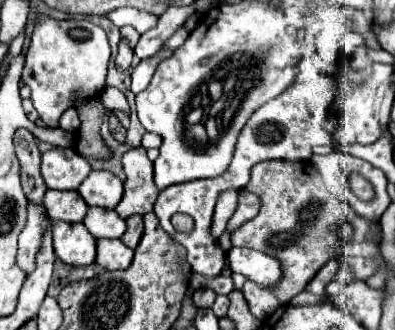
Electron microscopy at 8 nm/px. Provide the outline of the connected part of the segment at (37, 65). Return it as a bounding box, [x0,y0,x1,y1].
[21,17,111,127]

